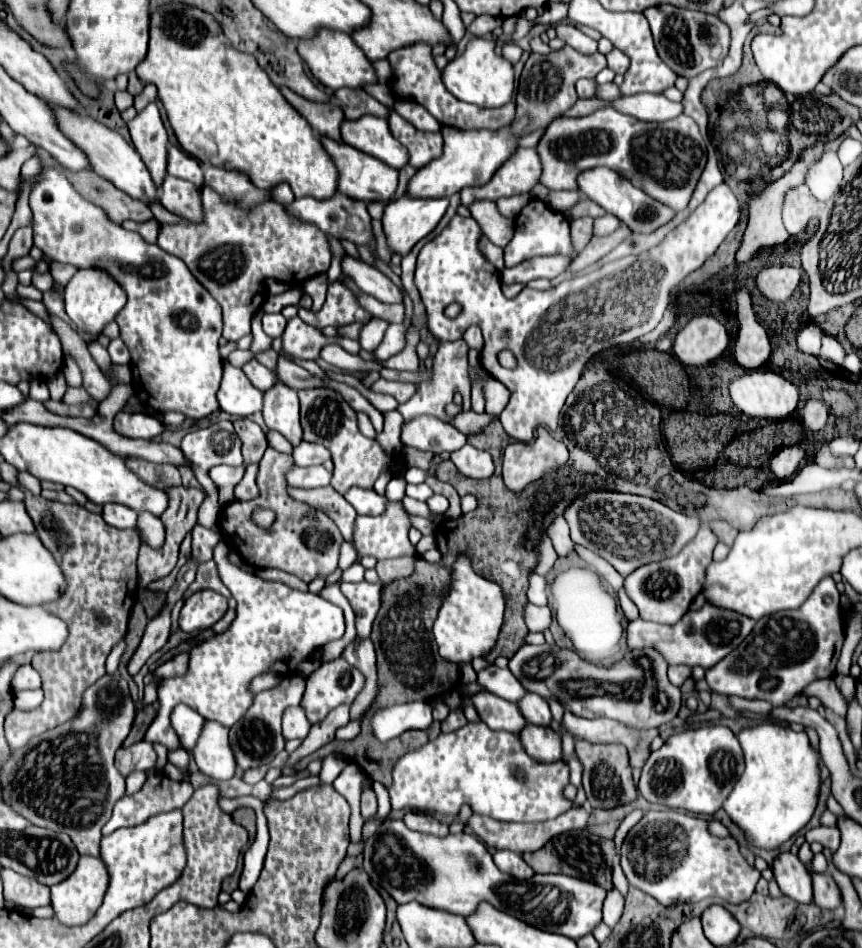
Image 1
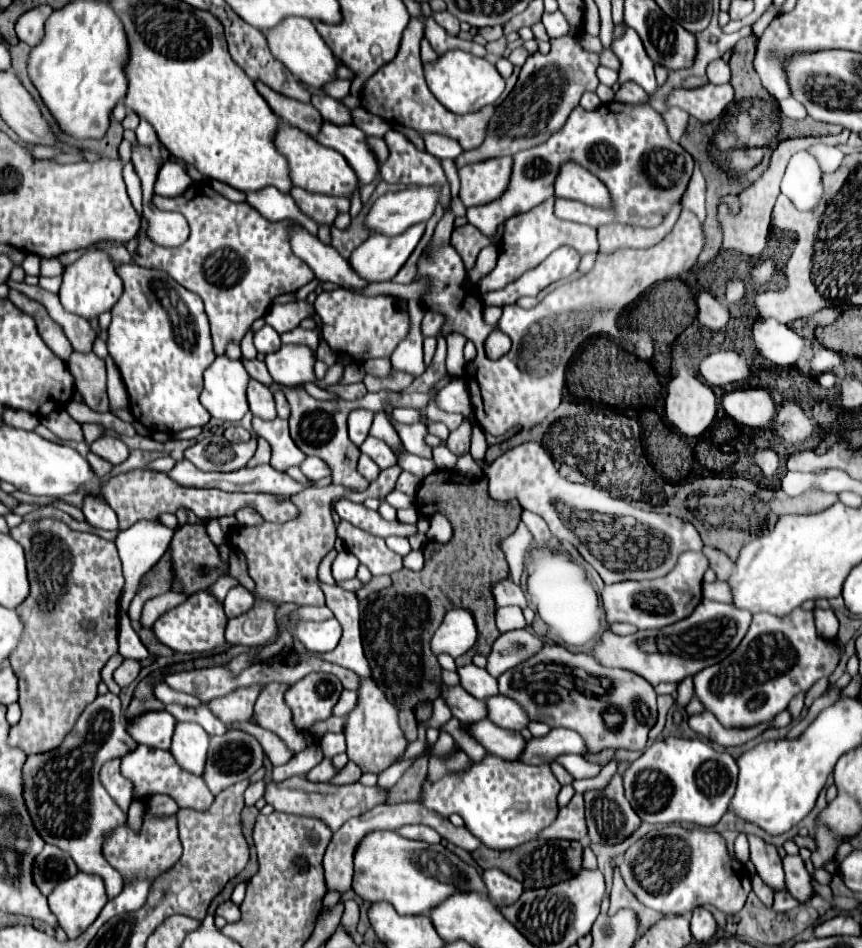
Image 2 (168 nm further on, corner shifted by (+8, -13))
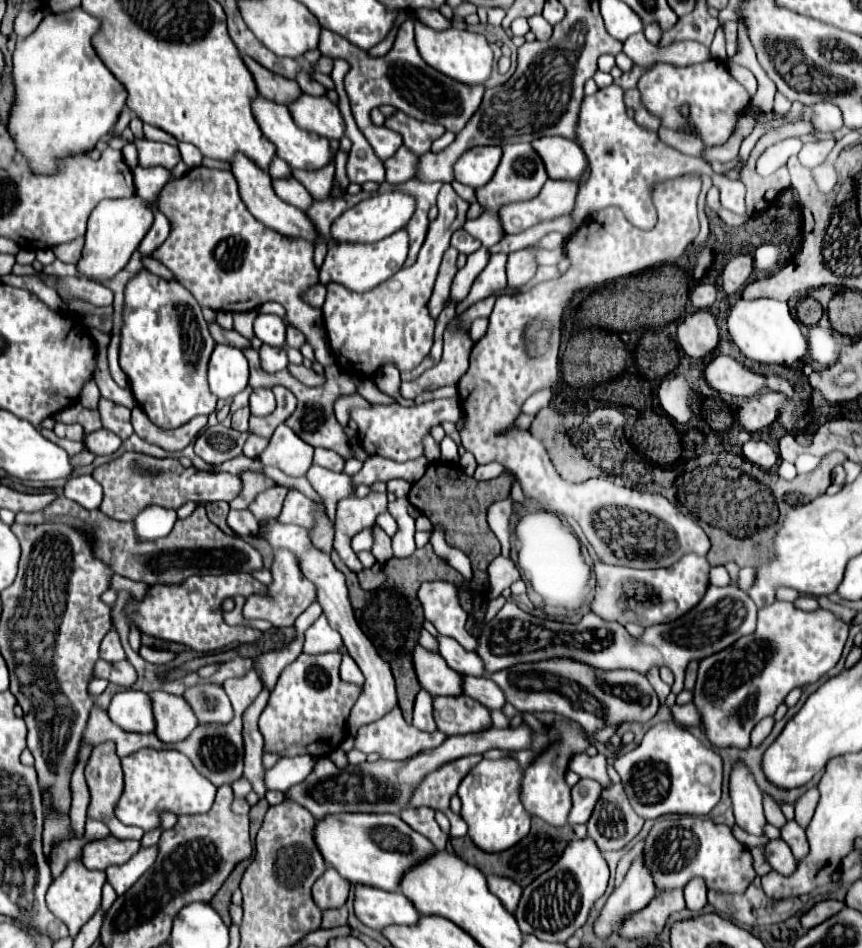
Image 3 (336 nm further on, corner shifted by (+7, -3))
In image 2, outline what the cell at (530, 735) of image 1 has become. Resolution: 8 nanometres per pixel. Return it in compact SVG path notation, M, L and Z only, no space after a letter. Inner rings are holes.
M485 719L485 723L477 723L477 727L469 733L487 749L487 753L493 753L505 761L517 761L527 745L521 733L501 729L489 719Z

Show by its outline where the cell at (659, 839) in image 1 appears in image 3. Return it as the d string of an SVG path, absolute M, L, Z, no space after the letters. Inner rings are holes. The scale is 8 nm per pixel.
M708 817L662 819L654 823L652 831L646 837L644 861L654 873L658 891L684 889L692 877L702 877L708 889L742 893L756 877L752 853L734 839L728 825L714 823Z

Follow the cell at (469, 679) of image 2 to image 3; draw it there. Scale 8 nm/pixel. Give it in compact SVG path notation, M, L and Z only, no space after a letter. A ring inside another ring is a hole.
M438 635L438 653L446 659L446 663L460 675L474 675L482 677L486 669L482 669L482 659L478 657L476 651L466 651L458 641L452 637Z

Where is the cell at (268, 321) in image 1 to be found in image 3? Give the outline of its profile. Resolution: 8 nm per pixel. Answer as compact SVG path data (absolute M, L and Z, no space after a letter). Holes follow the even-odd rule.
M258 313L258 317L254 319L254 335L266 345L280 347L286 339L286 323L278 315Z

